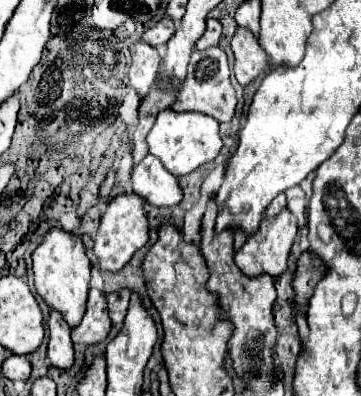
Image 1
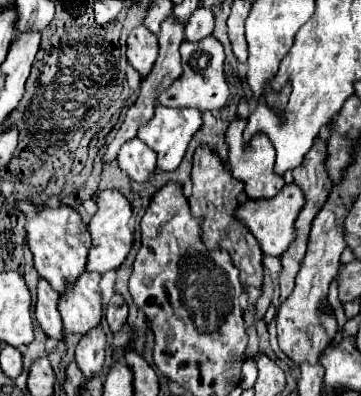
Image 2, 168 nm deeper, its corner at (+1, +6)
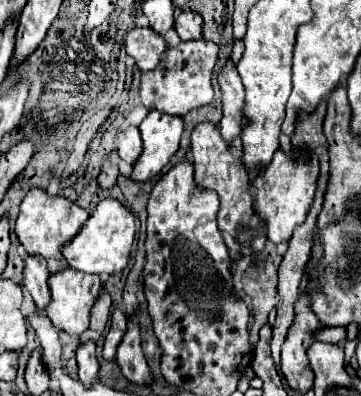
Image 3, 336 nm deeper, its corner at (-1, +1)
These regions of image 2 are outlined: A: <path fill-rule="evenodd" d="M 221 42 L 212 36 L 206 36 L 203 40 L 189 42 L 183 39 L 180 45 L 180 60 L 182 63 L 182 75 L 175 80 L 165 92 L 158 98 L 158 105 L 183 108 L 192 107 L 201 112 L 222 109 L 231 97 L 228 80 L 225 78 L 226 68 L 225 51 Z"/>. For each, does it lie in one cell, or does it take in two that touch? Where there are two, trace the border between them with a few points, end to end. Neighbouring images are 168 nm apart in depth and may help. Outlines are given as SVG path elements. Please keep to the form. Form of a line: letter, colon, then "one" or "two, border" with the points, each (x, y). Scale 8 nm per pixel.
A: one

